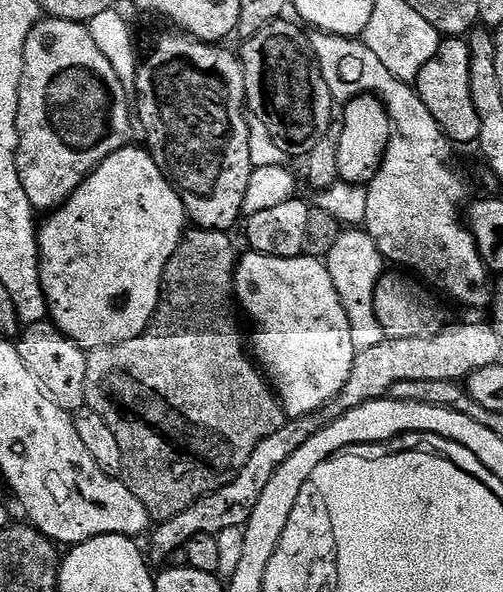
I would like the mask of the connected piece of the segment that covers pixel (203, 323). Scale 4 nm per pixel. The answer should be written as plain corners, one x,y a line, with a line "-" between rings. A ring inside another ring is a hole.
190,230
182,237
176,254
167,262
162,275
162,297
158,300
158,309
150,321
147,331
141,332
136,338
125,340
112,346
89,349
86,361
88,374
86,375
86,407
96,410
104,422
108,422
108,430
116,434
116,443
120,446
120,454
124,454
124,483
130,487
132,494
144,502
144,510
148,510
151,521
161,522
168,518
176,518
180,510
188,510
194,500
208,495
209,492
220,490
235,477
234,471
243,468
252,458
252,450
268,438
268,434
276,434
280,426
285,424
288,417
267,377
260,371
259,365
248,355
248,344
242,341
242,332
238,329
236,312
236,297
234,294
234,270
236,255
231,237
225,232
211,232
209,230

